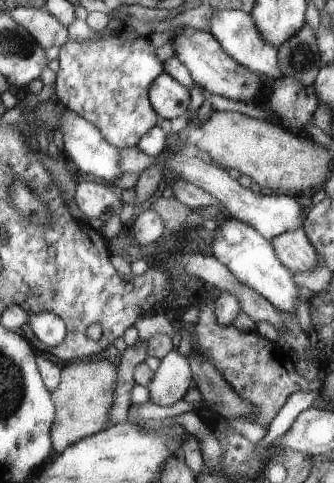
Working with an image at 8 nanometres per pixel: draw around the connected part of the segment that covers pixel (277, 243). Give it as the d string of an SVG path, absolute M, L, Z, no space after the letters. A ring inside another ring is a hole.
M302 227L294 231L287 231L271 241L281 264L292 273L312 271L318 268L318 257L313 245Z

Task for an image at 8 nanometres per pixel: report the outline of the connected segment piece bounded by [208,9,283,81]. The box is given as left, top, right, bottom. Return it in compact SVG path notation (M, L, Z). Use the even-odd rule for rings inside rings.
M237 9L218 10L216 16L210 20L209 25L209 34L214 36L219 45L224 48L224 51L240 62L241 65L266 76L272 81L278 81L283 78L278 57L279 48L271 45L264 38L264 34L261 33L252 15Z

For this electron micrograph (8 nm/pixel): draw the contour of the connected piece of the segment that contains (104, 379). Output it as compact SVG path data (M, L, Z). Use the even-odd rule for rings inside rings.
M82 360L62 366L59 388L52 392L56 408L52 443L56 453L67 450L68 446L100 433L111 425L114 388L118 379L118 366L108 360Z

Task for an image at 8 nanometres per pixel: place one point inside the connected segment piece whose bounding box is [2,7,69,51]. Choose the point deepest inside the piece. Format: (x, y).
(46, 30)

